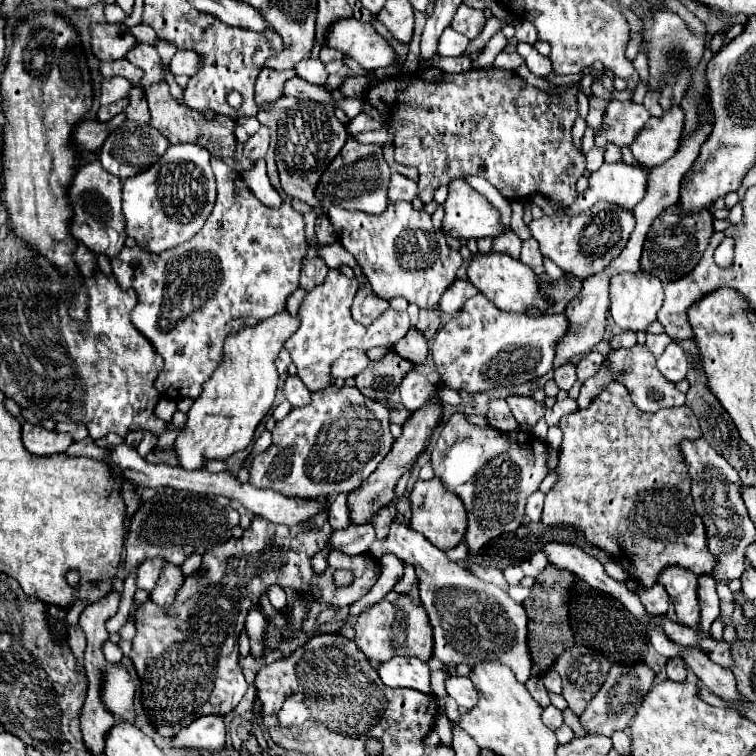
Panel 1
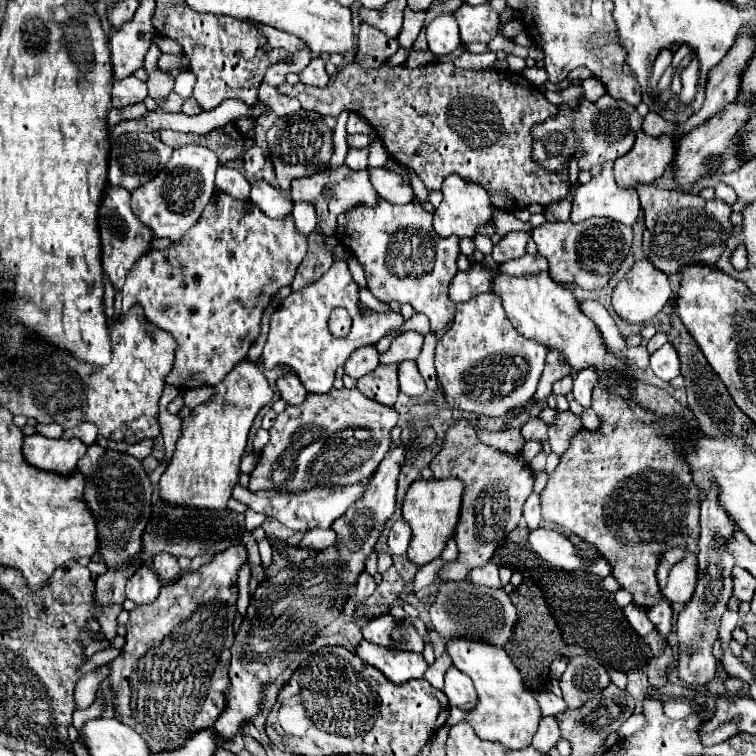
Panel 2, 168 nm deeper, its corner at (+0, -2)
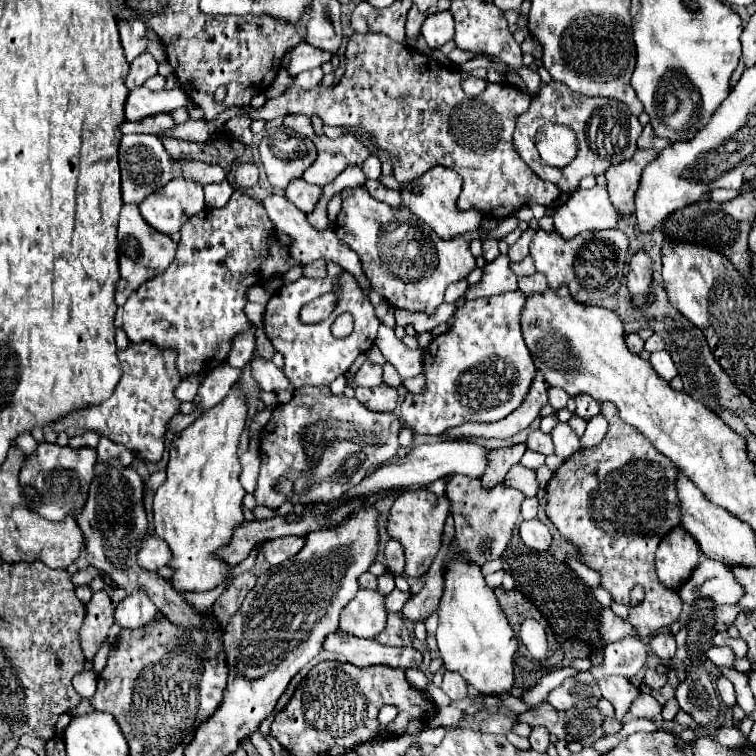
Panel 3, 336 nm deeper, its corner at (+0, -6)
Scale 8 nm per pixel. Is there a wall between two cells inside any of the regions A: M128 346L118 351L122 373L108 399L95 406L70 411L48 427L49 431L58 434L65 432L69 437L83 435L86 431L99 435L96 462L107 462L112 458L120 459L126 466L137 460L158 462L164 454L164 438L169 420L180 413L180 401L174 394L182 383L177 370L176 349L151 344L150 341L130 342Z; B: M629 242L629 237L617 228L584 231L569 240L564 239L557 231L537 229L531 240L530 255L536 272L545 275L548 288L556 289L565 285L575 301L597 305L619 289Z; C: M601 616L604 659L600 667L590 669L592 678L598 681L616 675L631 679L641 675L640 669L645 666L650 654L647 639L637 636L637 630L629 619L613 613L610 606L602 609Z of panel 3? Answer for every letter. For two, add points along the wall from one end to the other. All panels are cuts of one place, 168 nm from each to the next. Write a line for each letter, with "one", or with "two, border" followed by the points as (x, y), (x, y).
A: two, border (100, 436), (106, 436), (116, 443), (123, 444), (136, 454), (137, 459)
B: one
C: two, border (636, 637), (625, 637), (621, 640), (608, 642), (605, 645)

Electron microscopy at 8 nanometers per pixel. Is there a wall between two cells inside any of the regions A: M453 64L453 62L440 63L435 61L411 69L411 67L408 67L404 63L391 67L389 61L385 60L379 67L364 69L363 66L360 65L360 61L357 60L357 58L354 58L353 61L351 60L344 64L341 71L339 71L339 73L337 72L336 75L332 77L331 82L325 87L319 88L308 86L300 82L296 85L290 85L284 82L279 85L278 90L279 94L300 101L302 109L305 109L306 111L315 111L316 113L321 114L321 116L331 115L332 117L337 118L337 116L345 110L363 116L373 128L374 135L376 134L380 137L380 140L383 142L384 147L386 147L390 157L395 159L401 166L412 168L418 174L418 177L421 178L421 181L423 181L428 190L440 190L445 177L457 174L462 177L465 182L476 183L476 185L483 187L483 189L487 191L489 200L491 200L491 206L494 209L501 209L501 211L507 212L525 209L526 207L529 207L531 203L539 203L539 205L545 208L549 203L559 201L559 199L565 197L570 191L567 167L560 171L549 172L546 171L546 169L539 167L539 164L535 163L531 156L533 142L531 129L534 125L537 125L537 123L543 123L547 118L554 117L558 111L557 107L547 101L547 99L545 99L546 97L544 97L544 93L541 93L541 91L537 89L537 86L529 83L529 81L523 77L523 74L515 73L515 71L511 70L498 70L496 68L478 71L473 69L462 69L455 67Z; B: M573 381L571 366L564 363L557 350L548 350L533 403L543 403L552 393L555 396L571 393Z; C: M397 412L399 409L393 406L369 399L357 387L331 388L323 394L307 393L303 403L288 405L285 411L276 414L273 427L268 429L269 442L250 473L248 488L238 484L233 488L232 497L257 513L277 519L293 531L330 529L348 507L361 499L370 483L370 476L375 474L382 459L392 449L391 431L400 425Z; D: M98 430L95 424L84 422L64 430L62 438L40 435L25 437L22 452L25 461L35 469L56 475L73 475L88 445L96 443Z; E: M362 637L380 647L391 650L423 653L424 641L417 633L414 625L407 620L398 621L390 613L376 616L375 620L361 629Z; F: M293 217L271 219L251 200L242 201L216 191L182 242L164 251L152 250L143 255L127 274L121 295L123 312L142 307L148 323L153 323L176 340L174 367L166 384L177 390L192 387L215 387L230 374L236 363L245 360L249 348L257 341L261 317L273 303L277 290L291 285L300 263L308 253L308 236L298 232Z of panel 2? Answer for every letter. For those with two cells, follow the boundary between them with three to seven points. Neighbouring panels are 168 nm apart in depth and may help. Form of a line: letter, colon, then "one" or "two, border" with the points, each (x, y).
A: one
B: two, border (572, 376), (567, 374), (560, 378), (552, 386), (552, 392)
C: two, border (369, 478), (362, 478), (349, 485), (314, 486), (294, 491), (252, 491), (248, 487)
D: two, border (61, 438), (75, 437), (87, 446)
E: one
F: one

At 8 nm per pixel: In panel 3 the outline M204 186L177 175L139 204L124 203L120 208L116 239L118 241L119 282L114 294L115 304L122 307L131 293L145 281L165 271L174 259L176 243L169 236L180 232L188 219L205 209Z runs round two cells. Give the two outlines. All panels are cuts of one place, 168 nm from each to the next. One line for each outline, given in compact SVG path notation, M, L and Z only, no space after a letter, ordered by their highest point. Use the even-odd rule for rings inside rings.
M177 175L138 204L141 216L153 229L171 236L188 219L205 209L204 186Z
M124 203L120 208L116 239L119 249L120 279L116 283L114 301L117 306L122 307L127 302L129 295L134 293L139 286L165 271L165 268L174 259L177 245L169 236L156 231L143 219L136 203Z

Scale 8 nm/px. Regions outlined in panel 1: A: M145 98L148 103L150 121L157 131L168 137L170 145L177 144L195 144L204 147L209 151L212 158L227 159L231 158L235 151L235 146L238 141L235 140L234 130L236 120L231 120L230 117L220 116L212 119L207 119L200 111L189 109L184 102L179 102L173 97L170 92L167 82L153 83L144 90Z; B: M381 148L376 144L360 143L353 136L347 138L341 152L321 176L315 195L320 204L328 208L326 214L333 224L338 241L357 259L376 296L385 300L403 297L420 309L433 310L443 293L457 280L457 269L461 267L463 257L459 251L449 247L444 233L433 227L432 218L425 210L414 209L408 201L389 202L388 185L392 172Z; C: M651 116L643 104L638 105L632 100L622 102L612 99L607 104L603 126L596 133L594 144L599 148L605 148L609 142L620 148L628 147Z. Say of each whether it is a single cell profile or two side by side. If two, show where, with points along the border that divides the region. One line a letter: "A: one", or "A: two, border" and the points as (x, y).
A: one
B: two, border (389, 202), (378, 213), (347, 209), (337, 204), (327, 207)
C: one

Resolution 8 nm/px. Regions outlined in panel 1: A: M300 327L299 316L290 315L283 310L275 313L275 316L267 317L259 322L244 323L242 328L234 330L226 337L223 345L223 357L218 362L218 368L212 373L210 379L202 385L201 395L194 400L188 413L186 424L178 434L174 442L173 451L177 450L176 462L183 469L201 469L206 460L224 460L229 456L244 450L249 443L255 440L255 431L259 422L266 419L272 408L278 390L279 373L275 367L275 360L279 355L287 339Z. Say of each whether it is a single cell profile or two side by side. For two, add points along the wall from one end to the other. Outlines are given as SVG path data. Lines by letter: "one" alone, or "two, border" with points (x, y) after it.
A: one

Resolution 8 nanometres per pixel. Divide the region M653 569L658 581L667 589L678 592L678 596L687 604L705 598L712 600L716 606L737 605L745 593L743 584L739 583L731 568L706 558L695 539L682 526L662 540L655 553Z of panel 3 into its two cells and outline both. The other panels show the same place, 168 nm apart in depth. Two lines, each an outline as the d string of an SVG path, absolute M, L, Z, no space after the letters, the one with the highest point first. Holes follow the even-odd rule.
M681 526L659 545L653 560L654 574L667 589L678 592L705 558L695 539Z
M705 558L692 571L687 583L679 588L678 596L687 604L705 598L721 606L739 604L744 593L743 584L739 583L731 568Z

